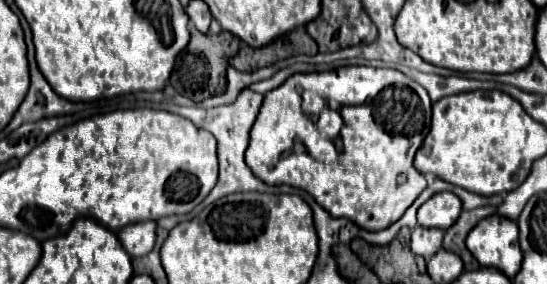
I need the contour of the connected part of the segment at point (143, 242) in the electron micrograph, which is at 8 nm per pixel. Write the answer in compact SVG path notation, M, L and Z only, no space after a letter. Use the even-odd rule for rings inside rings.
M140 222L140 224L128 224L128 228L122 228L118 232L120 242L124 244L124 250L132 256L146 256L154 248L156 240L156 222Z

